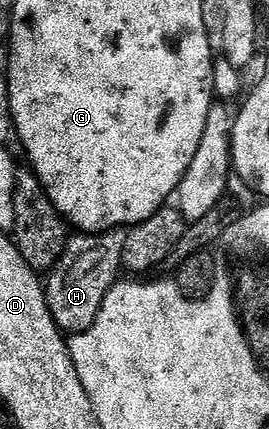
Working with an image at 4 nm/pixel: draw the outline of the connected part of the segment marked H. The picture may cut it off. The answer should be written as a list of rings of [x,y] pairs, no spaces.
[[[120,230],[105,232],[78,232],[67,239],[68,250],[65,250],[53,267],[53,272],[47,277],[45,292],[46,299],[59,327],[64,332],[85,333],[94,325],[102,307],[104,296],[118,281],[119,270],[123,267],[123,248],[125,233]]]

